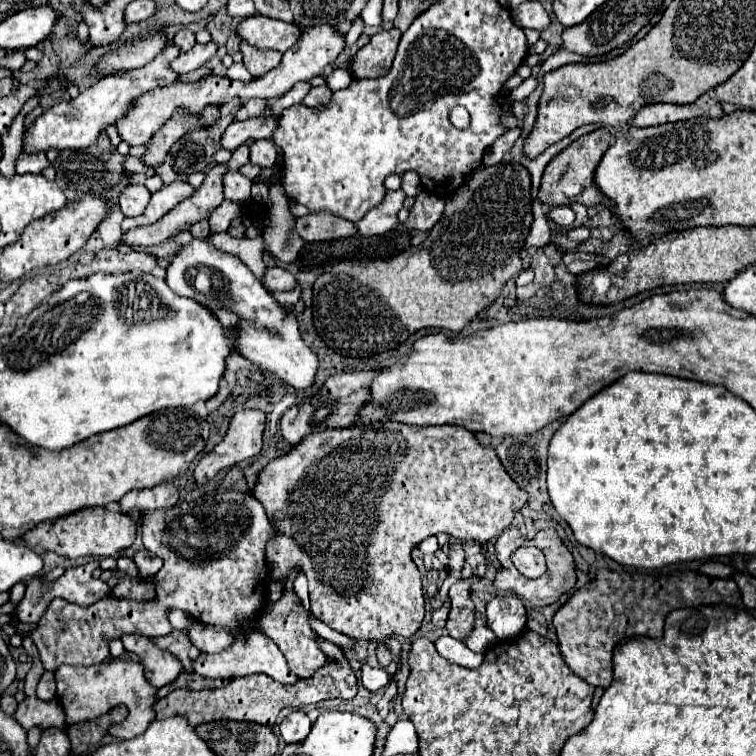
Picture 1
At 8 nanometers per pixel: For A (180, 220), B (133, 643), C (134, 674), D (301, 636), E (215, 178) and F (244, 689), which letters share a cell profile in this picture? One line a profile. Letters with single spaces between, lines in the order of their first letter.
A E
B
C
D
F

